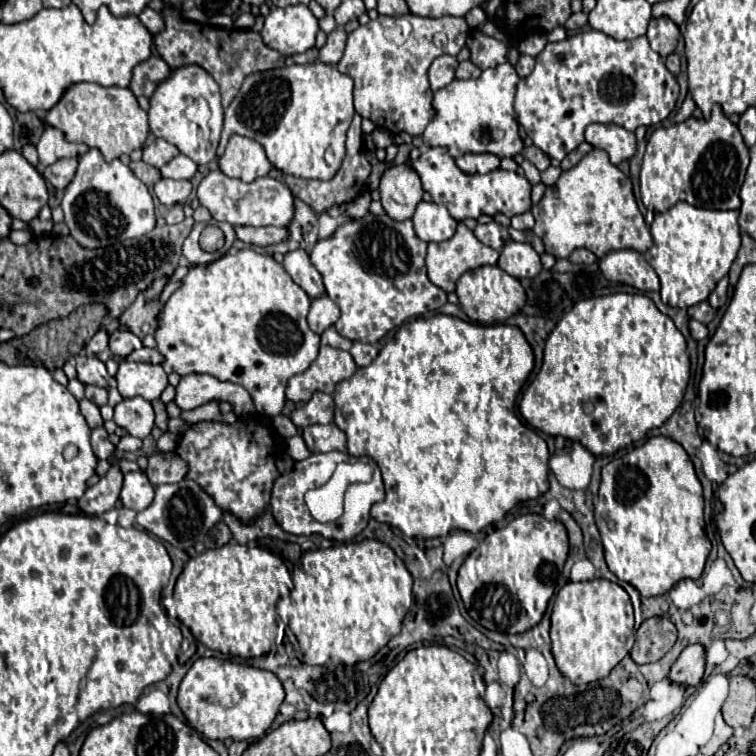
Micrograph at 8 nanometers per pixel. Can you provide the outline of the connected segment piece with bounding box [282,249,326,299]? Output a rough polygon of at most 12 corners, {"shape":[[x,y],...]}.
{"shape":[[306,251],[286,253],[282,265],[310,299],[326,289]]}

